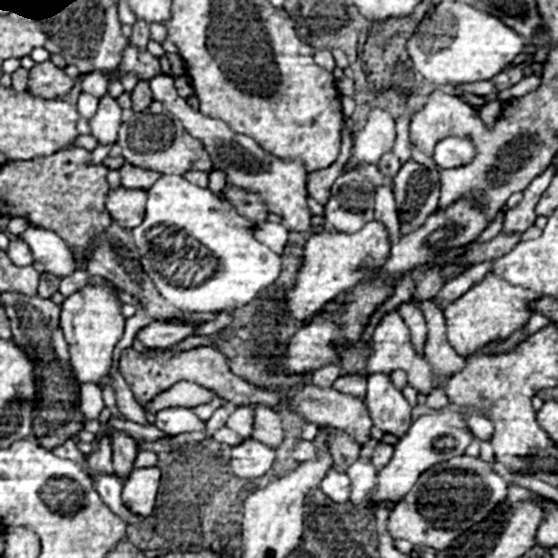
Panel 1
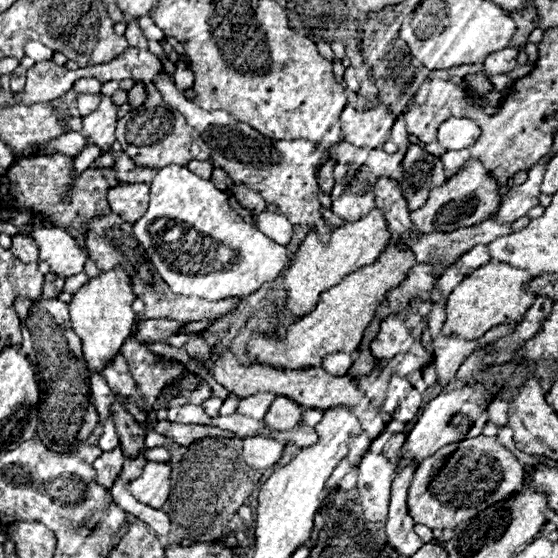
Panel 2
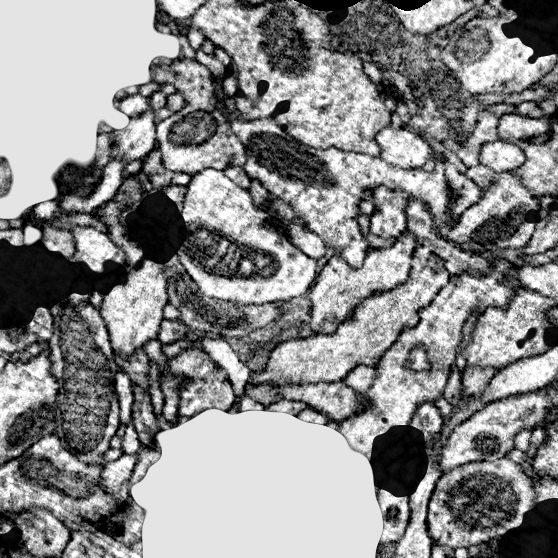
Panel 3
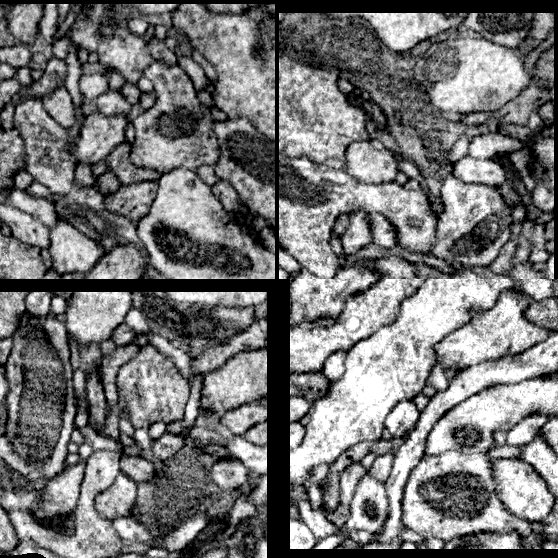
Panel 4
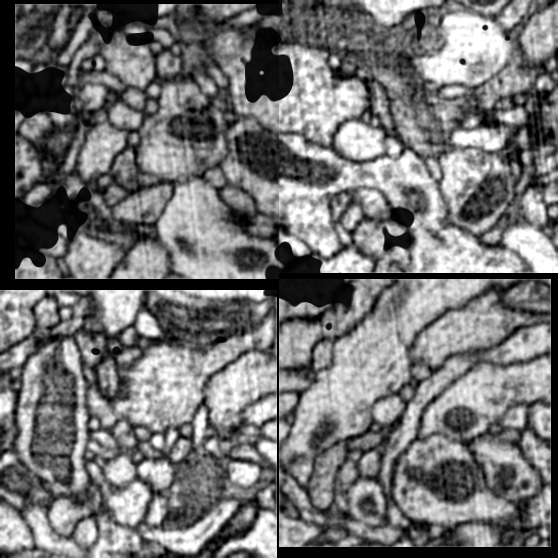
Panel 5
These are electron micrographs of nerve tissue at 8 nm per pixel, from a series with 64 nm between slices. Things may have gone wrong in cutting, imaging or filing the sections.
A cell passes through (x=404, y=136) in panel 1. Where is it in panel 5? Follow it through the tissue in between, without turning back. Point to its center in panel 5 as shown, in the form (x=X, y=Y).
(x=292, y=181)

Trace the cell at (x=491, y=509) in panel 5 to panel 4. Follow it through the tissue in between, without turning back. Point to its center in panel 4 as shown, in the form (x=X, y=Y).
(x=450, y=496)

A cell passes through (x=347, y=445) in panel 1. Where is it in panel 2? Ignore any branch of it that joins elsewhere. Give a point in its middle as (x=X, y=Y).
(x=359, y=448)

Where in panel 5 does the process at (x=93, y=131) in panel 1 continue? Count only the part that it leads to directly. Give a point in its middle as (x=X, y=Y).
(x=103, y=144)

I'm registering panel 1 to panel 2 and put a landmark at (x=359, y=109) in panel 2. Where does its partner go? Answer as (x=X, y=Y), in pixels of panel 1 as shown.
(x=359, y=125)

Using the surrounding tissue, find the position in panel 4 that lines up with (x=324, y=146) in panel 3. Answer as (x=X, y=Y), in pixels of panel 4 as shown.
(x=298, y=156)

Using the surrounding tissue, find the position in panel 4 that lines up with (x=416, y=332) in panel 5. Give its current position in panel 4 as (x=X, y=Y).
(x=430, y=344)

